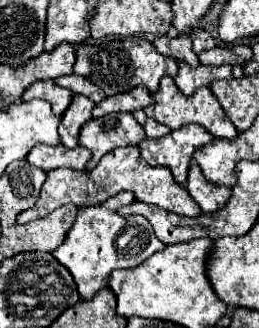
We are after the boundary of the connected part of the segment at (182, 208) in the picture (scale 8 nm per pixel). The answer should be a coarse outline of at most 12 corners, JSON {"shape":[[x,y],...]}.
{"shape":[[136,147],[110,151],[94,171],[50,171],[30,223],[68,203],[100,205],[120,191],[176,215],[202,213],[168,169]]}

